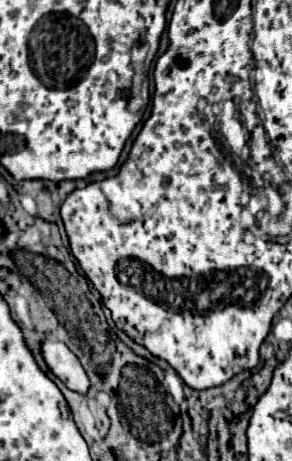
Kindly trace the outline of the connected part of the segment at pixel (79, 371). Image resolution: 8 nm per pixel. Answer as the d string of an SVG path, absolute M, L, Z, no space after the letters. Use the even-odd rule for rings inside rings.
M46 339L42 341L42 357L50 371L72 391L86 393L90 383L78 361L78 357L60 341Z

